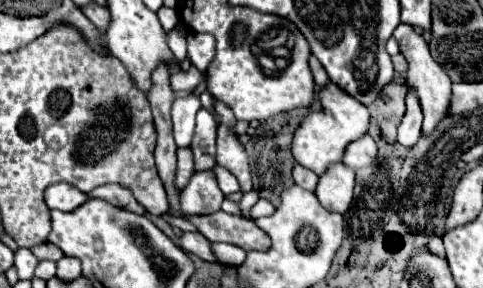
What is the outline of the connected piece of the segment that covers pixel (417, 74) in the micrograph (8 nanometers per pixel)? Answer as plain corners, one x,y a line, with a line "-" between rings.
400,23
394,31
394,39
400,43
400,53
408,59
408,73
406,73
406,85
414,87
418,91
422,111
424,111
424,125
422,125
422,135
432,135
434,129
440,125
440,121
448,115
450,111
450,99
452,99
452,81
446,75
446,71
432,59
426,41
422,35
416,35
410,25

